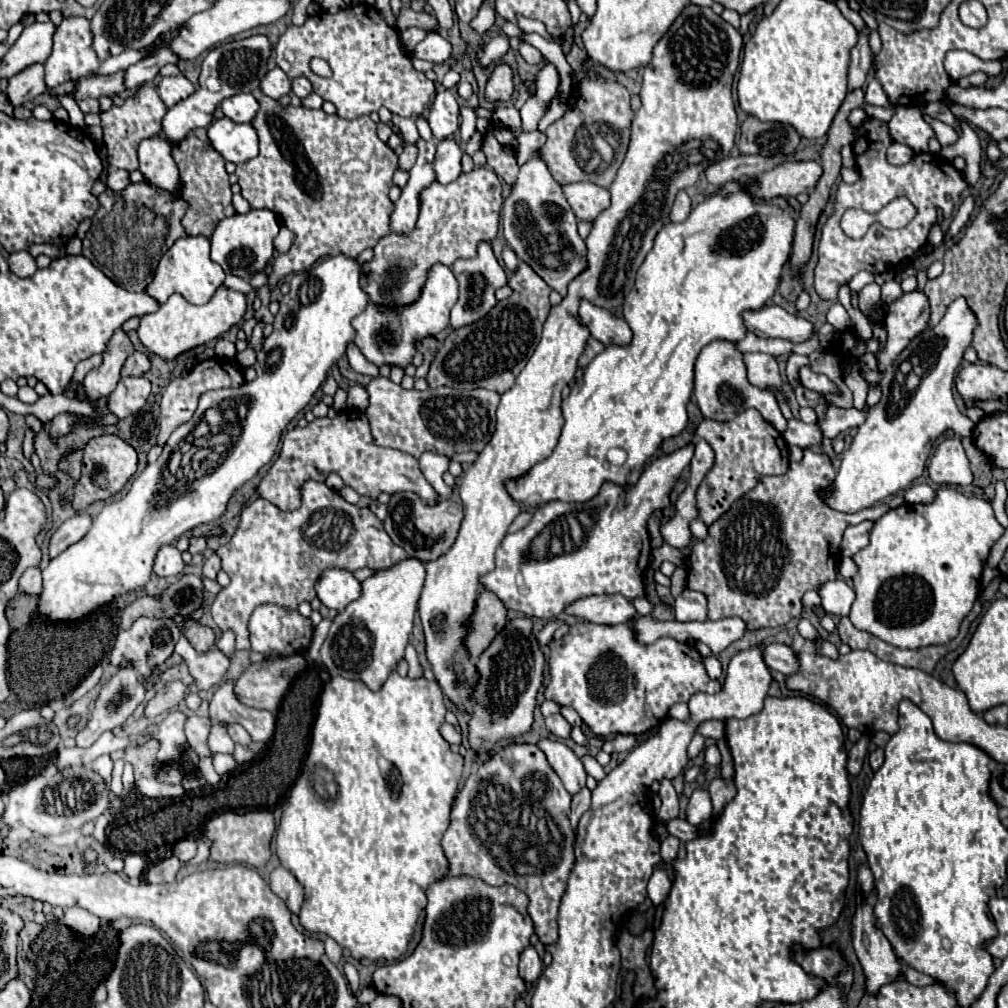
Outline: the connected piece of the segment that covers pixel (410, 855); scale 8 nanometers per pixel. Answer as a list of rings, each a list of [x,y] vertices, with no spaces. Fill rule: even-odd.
[[[392,672],[386,680],[386,684],[382,686],[382,690],[378,692],[370,692],[364,684],[358,684],[356,680],[346,680],[346,678],[334,678],[330,680],[320,696],[320,706],[318,706],[318,722],[312,728],[312,740],[310,740],[310,752],[306,756],[302,774],[298,778],[298,782],[294,784],[294,788],[290,790],[280,826],[278,826],[278,834],[276,834],[276,854],[282,862],[284,868],[288,868],[298,882],[304,886],[304,906],[300,908],[300,924],[308,930],[308,932],[318,932],[318,934],[326,934],[330,938],[334,938],[354,960],[396,960],[400,958],[406,950],[408,944],[414,936],[416,924],[418,924],[418,916],[420,912],[426,908],[426,888],[440,876],[446,874],[446,856],[442,852],[440,840],[442,834],[446,832],[448,824],[450,824],[450,808],[454,802],[454,794],[462,776],[462,766],[464,760],[460,754],[454,754],[450,750],[450,744],[446,744],[446,740],[442,740],[438,728],[444,722],[444,696],[442,690],[436,682],[430,682],[426,678],[402,678],[398,672]],[[378,760],[388,760],[396,770],[398,770],[398,780],[396,780],[396,788],[398,792],[390,790],[390,782],[388,776],[384,776]]]

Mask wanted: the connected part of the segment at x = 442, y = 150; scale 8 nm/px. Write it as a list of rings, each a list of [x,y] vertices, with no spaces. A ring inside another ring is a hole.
[[[450,138],[440,140],[438,150],[436,150],[436,158],[434,158],[436,182],[440,182],[440,184],[454,182],[462,172],[460,158],[462,158],[462,148],[454,140],[450,140]]]

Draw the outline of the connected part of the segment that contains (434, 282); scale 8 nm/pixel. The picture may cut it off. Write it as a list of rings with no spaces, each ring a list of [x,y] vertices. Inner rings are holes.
[[[434,264],[428,270],[426,284],[420,290],[420,298],[412,304],[404,306],[378,306],[368,304],[366,310],[354,318],[356,338],[354,346],[366,356],[368,362],[380,366],[398,366],[406,368],[412,358],[418,354],[416,344],[422,342],[428,336],[434,336],[436,332],[444,330],[450,324],[450,310],[458,300],[458,280],[452,274],[452,270],[444,264]]]

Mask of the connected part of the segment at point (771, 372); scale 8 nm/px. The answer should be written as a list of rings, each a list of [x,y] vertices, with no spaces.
[[[748,352],[744,354],[744,364],[748,368],[748,380],[758,386],[758,388],[768,388],[776,386],[780,388],[782,378],[780,378],[780,368],[774,356],[762,354],[762,352]]]

